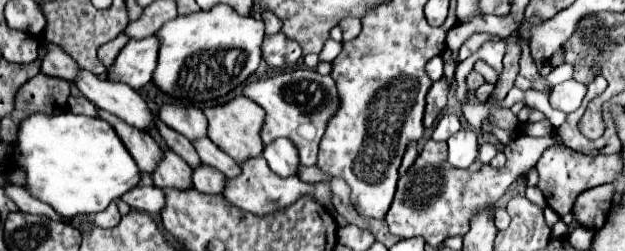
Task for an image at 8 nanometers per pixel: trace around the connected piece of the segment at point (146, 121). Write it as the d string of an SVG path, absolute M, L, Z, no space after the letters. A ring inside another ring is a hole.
M81 71L75 83L79 91L99 109L113 113L115 117L127 121L135 129L147 133L151 127L155 127L153 111L147 107L143 97L129 85L111 83L89 71Z

